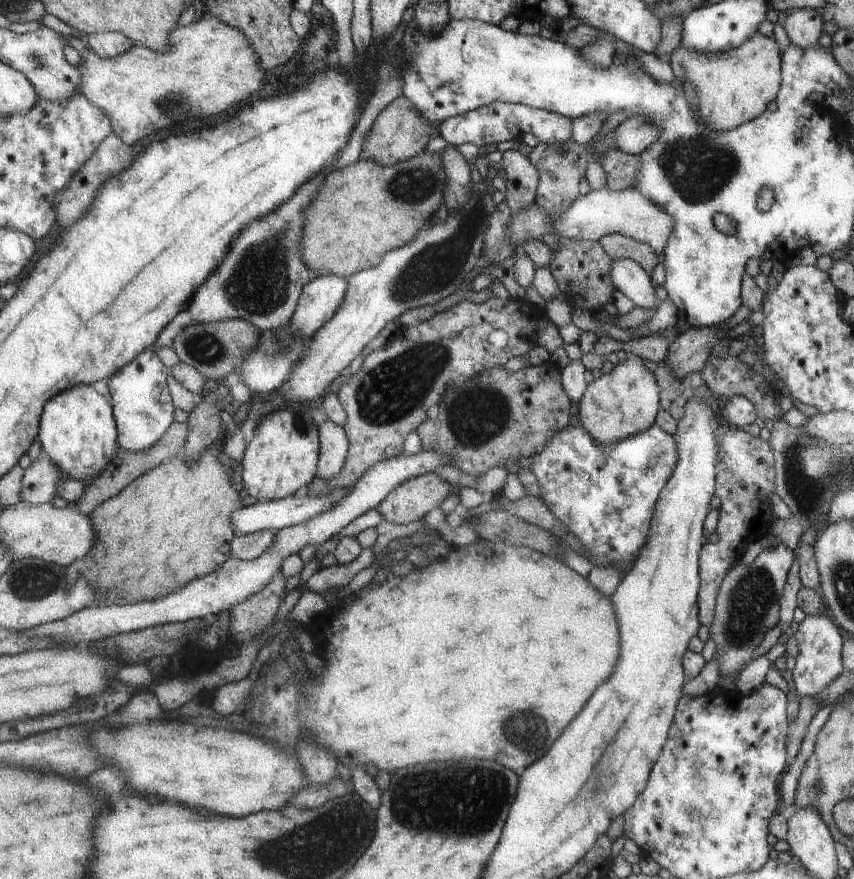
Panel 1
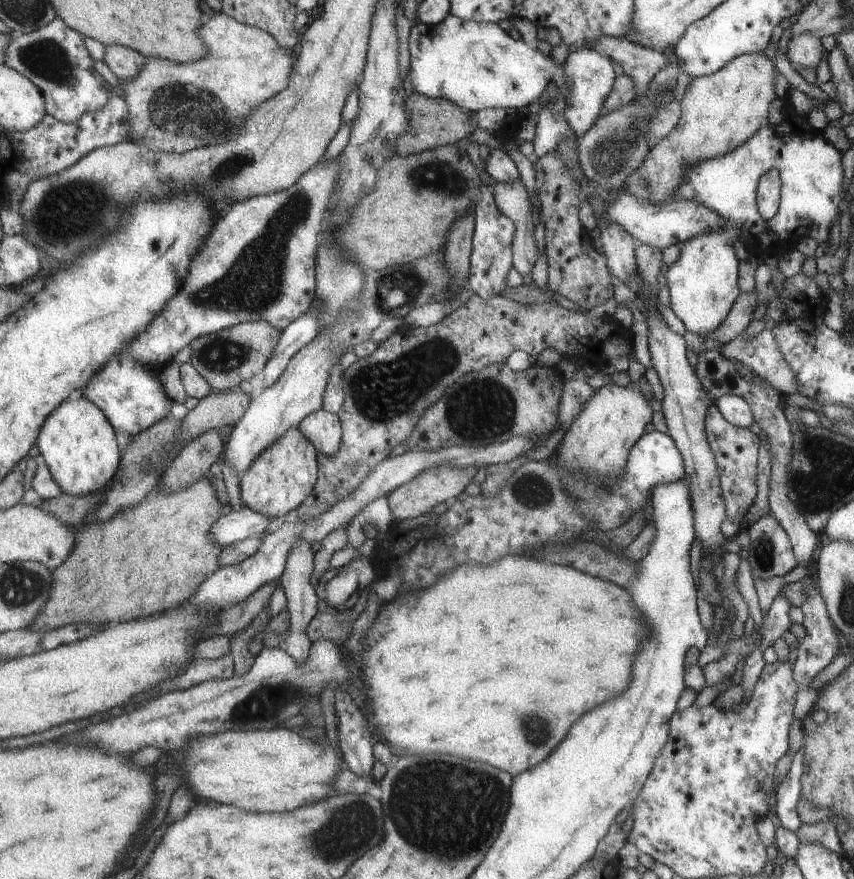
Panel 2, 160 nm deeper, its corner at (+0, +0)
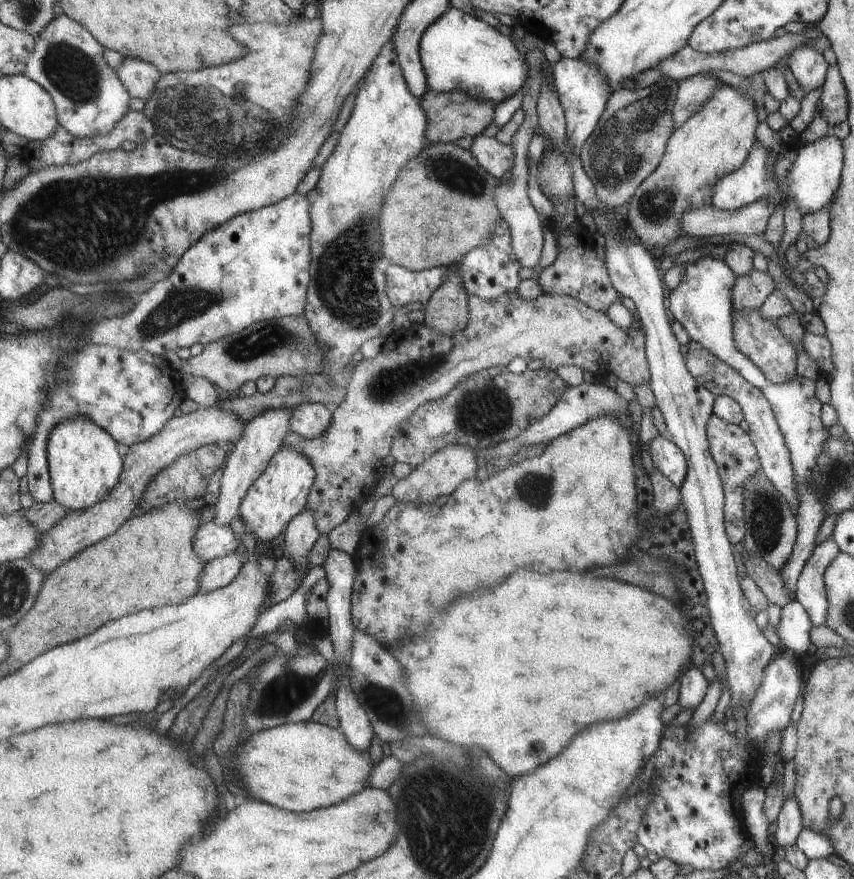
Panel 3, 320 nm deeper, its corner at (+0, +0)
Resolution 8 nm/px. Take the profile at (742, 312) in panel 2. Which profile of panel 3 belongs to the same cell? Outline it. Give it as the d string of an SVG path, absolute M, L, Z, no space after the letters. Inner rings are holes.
M755 268L747 274L736 275L736 280L731 287L732 314L759 309L768 294L775 289L775 283L765 271Z

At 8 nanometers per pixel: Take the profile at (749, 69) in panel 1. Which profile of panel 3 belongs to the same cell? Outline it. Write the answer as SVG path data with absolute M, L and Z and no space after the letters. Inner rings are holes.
M718 82L712 97L702 108L675 126L668 138L664 156L656 169L644 178L626 202L626 222L639 241L659 252L679 236L679 218L686 209L711 204L712 187L744 164L752 146L757 128L755 105L745 100L737 90Z

